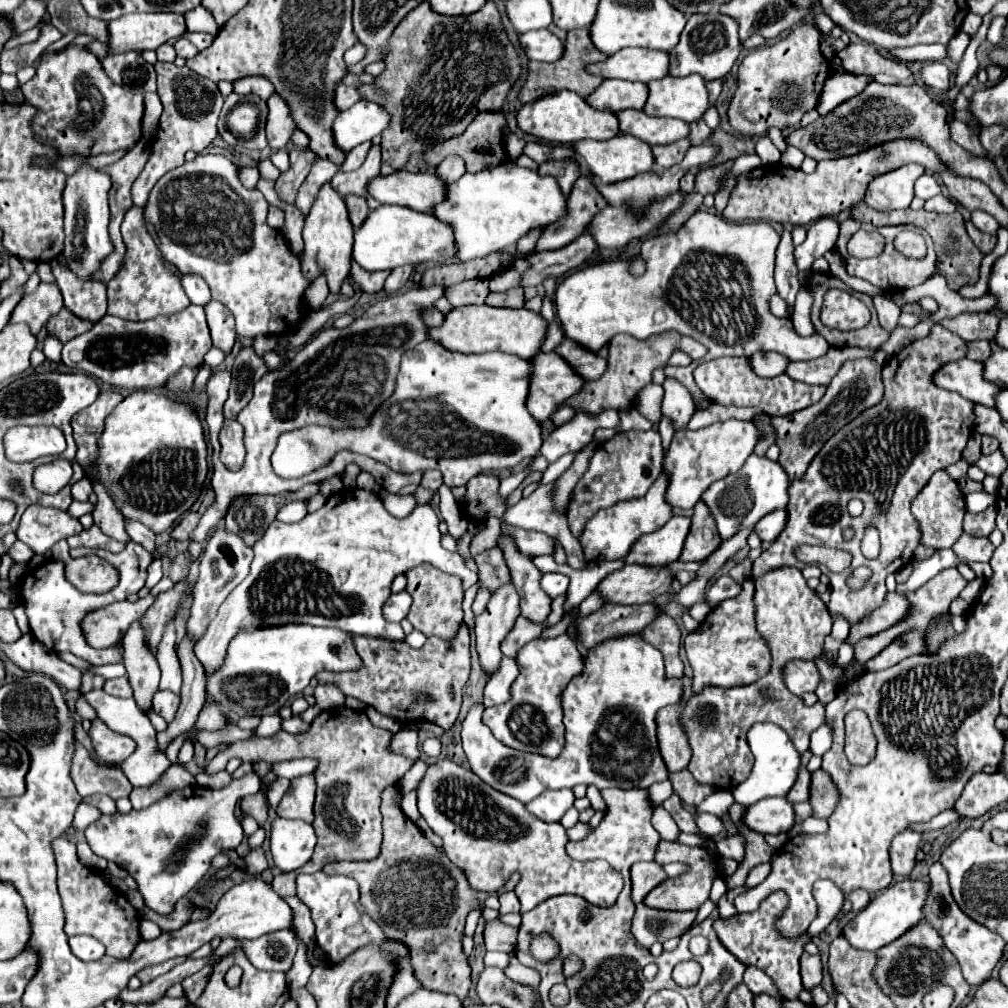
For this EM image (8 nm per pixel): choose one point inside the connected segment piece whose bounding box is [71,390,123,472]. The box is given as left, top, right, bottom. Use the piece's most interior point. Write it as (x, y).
(88, 425)

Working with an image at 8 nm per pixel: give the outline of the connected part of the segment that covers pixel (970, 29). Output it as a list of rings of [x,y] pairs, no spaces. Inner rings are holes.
[[[967,13],[961,25],[961,30],[963,30],[967,36],[973,36],[981,24],[982,17],[979,16],[979,14]]]

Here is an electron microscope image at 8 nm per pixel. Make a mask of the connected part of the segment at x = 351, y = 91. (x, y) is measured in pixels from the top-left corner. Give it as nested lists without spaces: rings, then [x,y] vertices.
[[[345,84],[337,86],[337,96],[335,96],[335,106],[339,106],[339,110],[347,110],[351,108],[355,102],[361,100],[361,94],[357,88],[349,88]]]

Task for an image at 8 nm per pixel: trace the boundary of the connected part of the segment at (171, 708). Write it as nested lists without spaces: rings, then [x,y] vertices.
[[[159,690],[153,696],[153,710],[163,716],[167,722],[171,722],[171,718],[175,718],[175,712],[179,708],[179,696],[169,692],[169,690]]]

